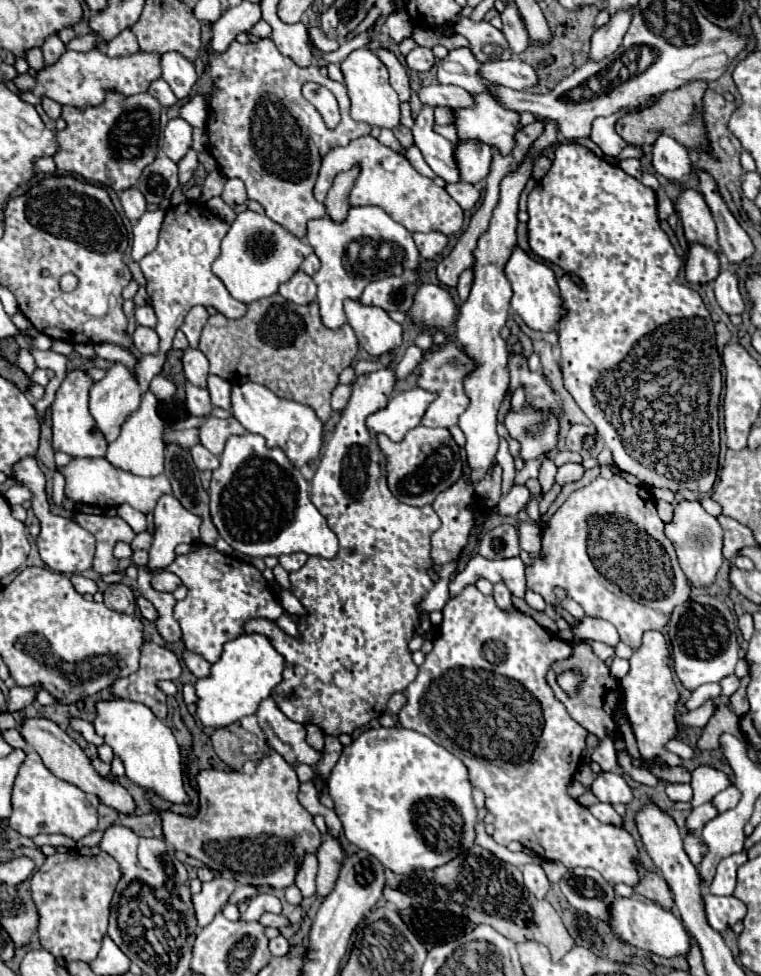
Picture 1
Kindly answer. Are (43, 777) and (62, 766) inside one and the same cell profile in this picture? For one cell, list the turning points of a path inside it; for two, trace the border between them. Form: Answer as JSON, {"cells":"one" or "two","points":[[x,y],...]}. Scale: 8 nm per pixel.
{"cells":"two","points":[[27,746],[30,746],[40,755],[44,765],[56,777],[77,785],[86,793],[97,795],[100,798],[101,804]]}

